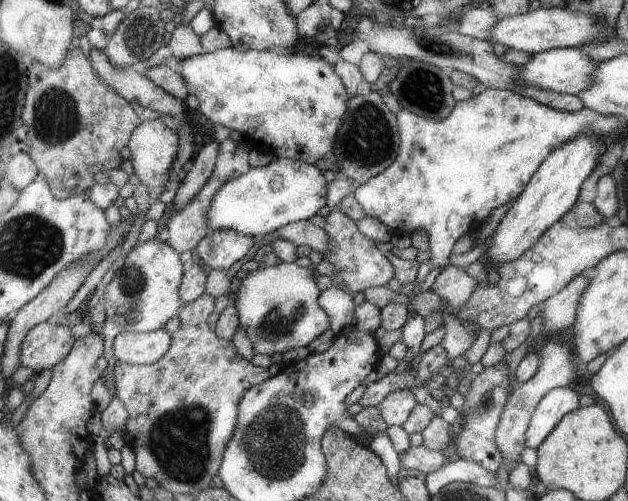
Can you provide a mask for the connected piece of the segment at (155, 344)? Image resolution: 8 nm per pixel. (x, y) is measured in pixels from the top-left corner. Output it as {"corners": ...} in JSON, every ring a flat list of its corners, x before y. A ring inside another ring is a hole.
{"corners":[[166,330,158,332,122,332,116,338,116,344,112,348,114,362,122,364,134,364,134,366,152,366,158,364,166,352,170,352,174,344,174,336,170,336]]}

